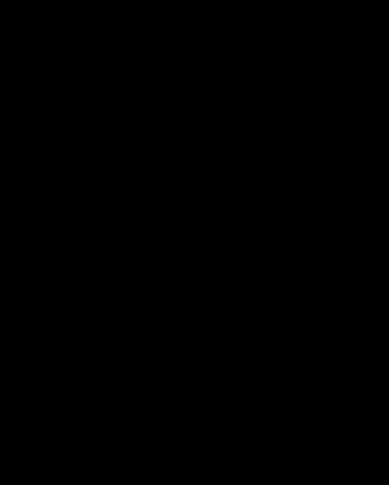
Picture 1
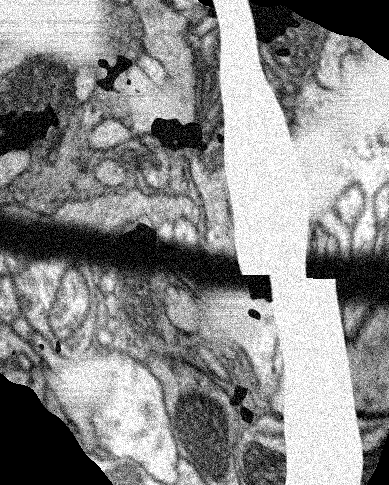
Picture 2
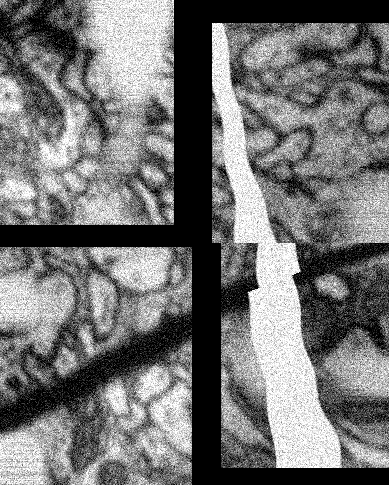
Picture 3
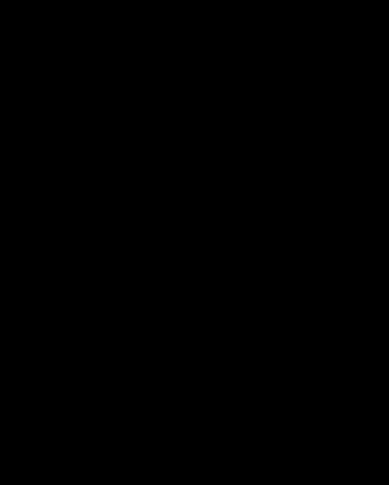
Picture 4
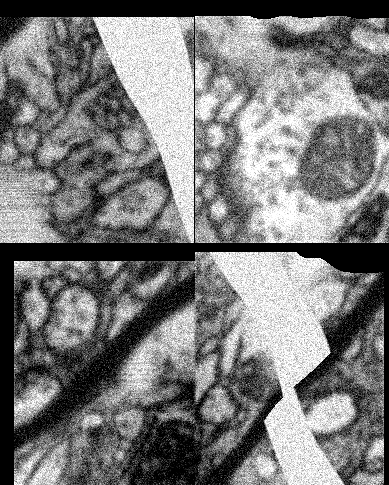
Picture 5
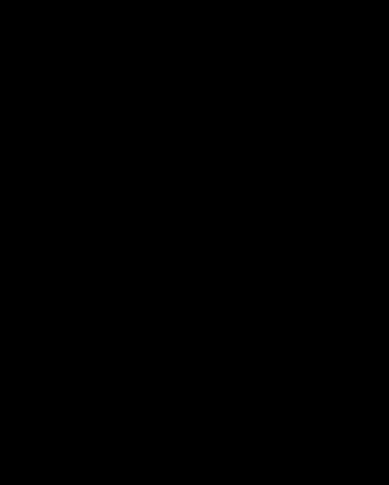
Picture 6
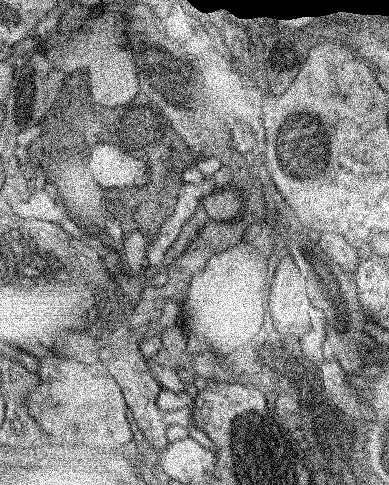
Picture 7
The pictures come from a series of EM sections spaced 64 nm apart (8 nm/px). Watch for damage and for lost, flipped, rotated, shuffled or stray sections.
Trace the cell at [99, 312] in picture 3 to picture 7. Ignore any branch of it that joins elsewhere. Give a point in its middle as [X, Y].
[260, 235]

